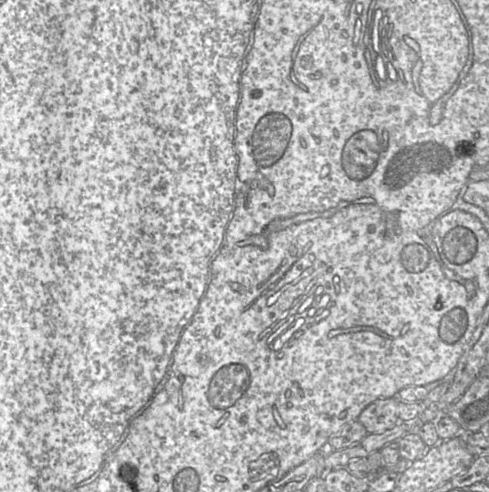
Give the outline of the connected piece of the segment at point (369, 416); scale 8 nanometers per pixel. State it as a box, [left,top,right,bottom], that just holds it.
[358,398,400,434]

